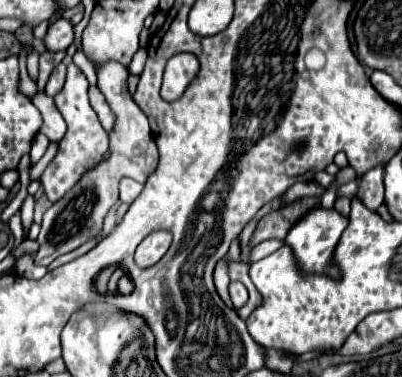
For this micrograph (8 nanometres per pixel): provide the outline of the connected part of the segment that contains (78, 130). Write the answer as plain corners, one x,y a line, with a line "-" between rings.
69,63
65,87
55,95
55,105
67,123
67,133
59,141
59,151
57,151
55,159
49,163
49,167
41,175
45,195
49,197
51,203
61,199
61,195
65,195
65,191
69,191
69,187
73,187
73,183
77,183
77,177
81,177
83,171
87,171
89,167
93,167
97,161
101,161
107,155
107,143
109,143
107,131
101,127
95,111
91,109
87,91
89,91
87,77
75,63

